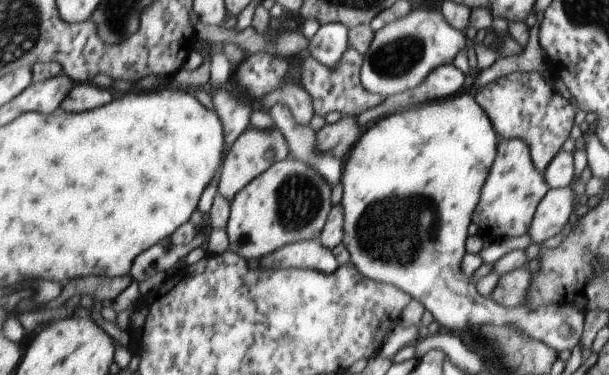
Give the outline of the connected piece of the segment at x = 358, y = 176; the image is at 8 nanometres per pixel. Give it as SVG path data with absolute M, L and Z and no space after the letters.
M469 91L461 94L461 96L452 96L448 99L428 102L421 104L421 106L409 107L402 110L397 110L390 115L381 117L376 121L372 121L367 127L361 131L360 136L351 147L351 150L343 159L341 171L341 208L343 212L343 236L342 243L345 246L349 261L353 264L365 277L369 280L375 280L379 283L387 283L393 285L395 288L401 289L403 292L409 293L413 300L417 300L419 304L424 306L424 309L432 314L435 322L442 326L444 330L449 330L457 333L464 333L471 328L481 326L481 324L493 324L493 326L515 326L521 328L521 332L525 332L527 336L531 336L535 340L541 340L543 344L553 348L555 352L561 350L571 350L579 340L579 335L582 332L582 322L584 314L579 312L572 306L557 306L553 304L552 307L535 308L529 310L527 306L516 306L513 308L503 308L496 301L491 298L483 297L475 290L474 283L469 277L466 277L460 264L463 262L463 254L465 254L465 238L467 238L467 226L469 220L473 216L473 210L479 202L479 190L483 186L483 182L488 178L489 168L495 160L495 153L497 150L497 140L495 140L495 126L492 121L488 119L487 113L473 100Z

